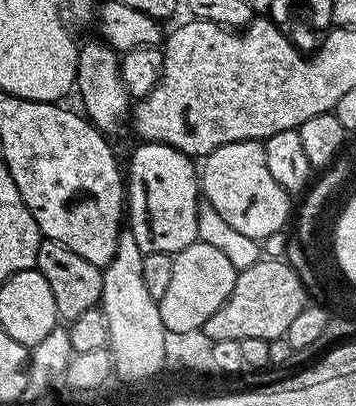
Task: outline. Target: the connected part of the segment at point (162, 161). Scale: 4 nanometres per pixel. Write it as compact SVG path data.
M140 142L138 146L131 160L125 163L125 219L144 255L165 253L174 257L199 237L197 213L201 202L201 175L192 156L173 149L168 143Z

